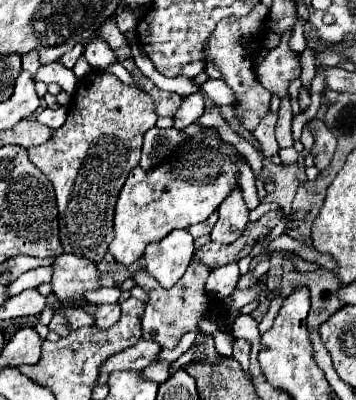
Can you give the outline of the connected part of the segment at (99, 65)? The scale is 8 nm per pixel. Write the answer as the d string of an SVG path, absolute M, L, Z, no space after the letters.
M92 39L84 49L84 57L94 69L106 69L108 65L114 65L118 61L114 51L102 39Z

